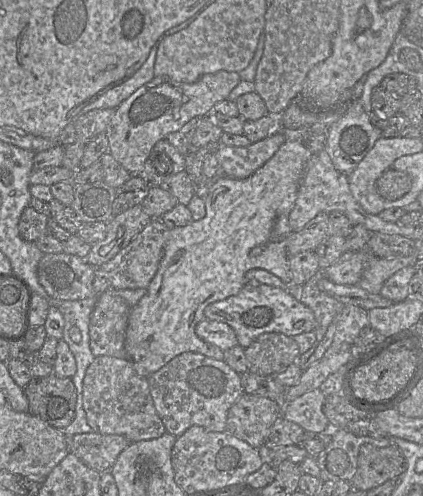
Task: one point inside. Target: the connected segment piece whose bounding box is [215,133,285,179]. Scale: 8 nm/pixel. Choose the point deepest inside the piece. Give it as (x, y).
(236, 162)

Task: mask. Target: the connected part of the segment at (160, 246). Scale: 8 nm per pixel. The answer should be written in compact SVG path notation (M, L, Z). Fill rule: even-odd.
M160 220L152 221L112 259L95 269L95 275L108 279L113 289L147 289L159 268L170 229Z

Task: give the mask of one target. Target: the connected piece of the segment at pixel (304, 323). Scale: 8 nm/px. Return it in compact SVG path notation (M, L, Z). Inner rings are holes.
M249 282L238 294L209 304L204 309L204 317L230 325L236 333L238 344L243 348L247 348L262 333L295 336L314 331L316 326L314 313L309 307L286 290L259 282Z

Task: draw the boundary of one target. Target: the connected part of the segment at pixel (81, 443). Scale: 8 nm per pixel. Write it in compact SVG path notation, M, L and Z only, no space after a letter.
M92 431L69 437L68 449L88 467L103 473L111 470L119 454L130 443L122 435Z

